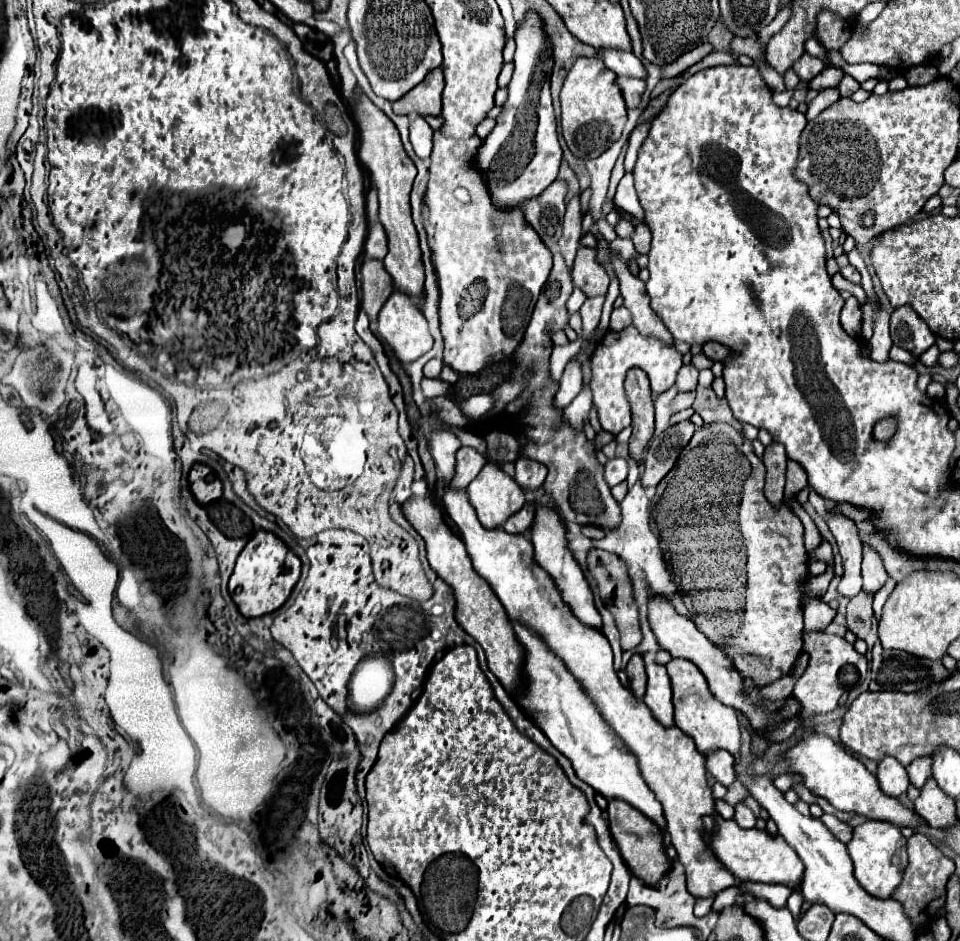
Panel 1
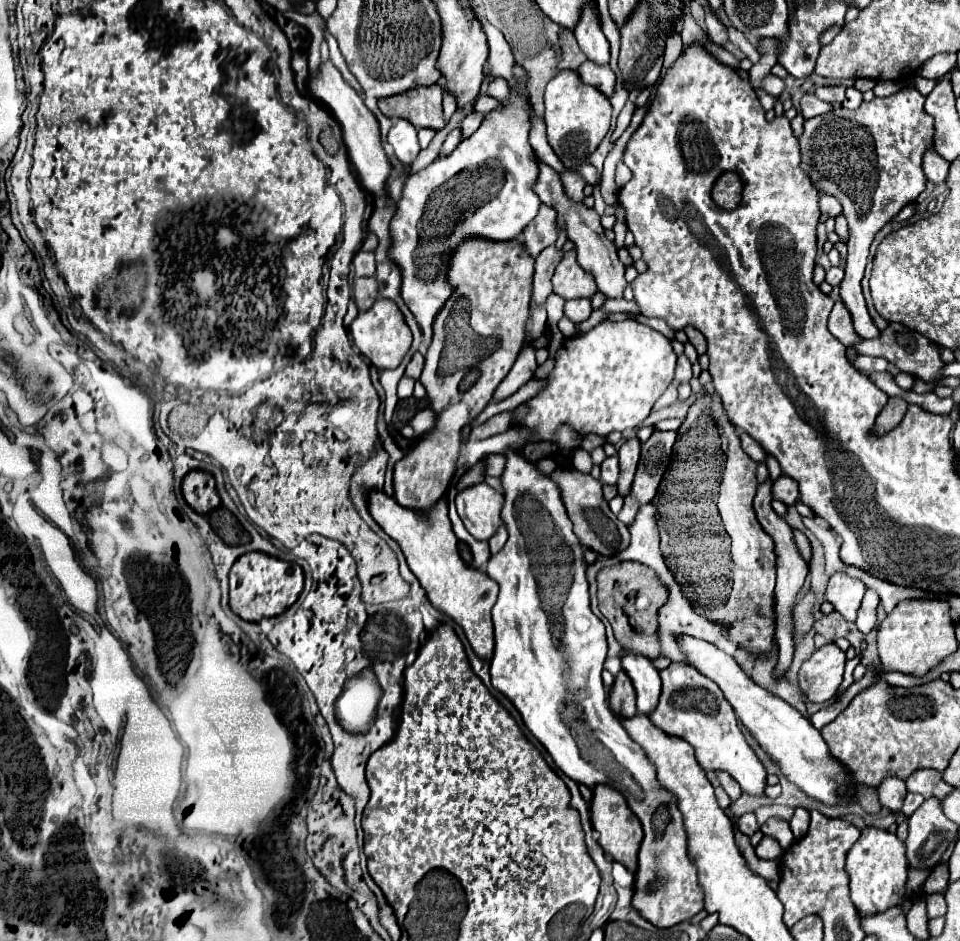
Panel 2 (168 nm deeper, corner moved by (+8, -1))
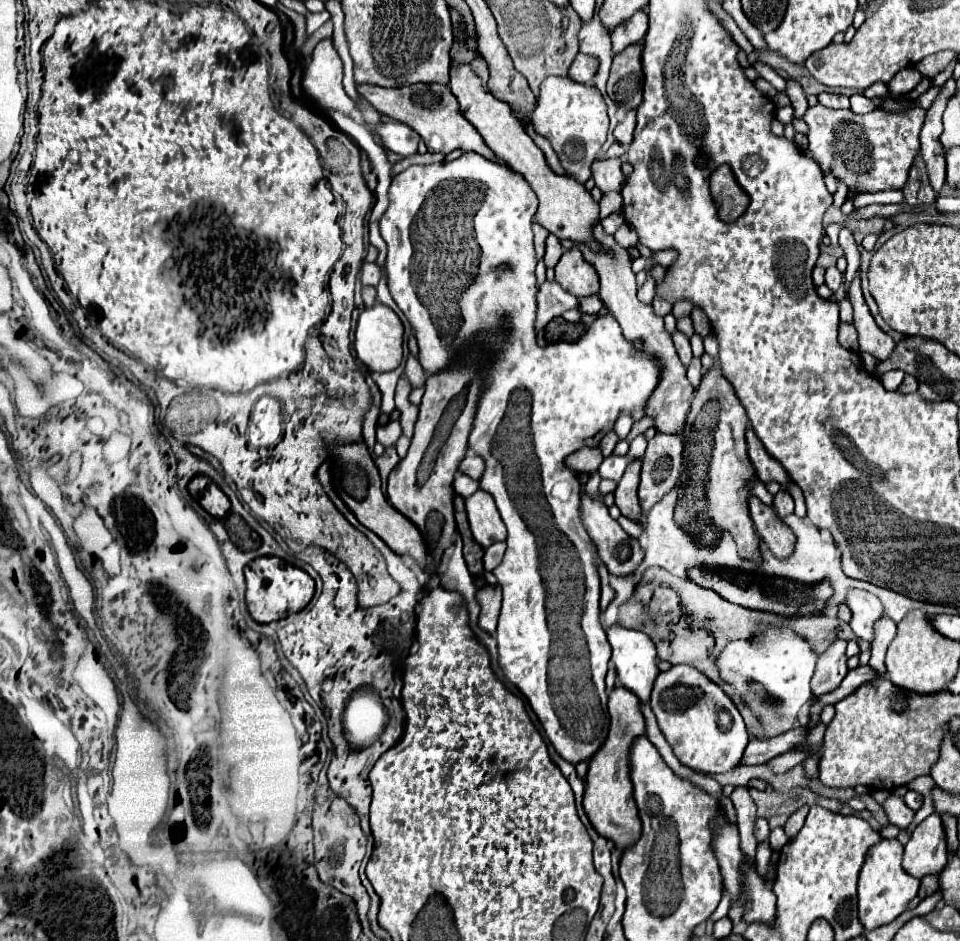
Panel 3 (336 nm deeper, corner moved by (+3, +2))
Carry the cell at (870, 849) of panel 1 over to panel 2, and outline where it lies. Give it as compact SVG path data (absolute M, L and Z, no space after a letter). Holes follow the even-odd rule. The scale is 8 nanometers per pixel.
M865 827L861 831L859 841L851 847L847 855L847 873L849 873L849 887L851 887L851 899L857 907L859 917L867 917L873 913L883 913L889 907L897 907L907 897L907 859L905 859L905 843L897 839L897 835L891 835L883 829Z

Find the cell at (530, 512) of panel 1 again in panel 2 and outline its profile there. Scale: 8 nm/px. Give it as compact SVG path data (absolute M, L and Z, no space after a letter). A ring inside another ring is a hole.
M499 527L499 531L489 539L489 547L491 547L491 555L495 555L507 541L507 529Z

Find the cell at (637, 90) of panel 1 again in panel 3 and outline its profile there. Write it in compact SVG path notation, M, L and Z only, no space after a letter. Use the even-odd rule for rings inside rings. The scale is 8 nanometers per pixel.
M578 54L576 60L570 66L568 76L574 78L574 82L582 82L582 84L592 84L594 76L598 70L598 58L588 56L588 54Z

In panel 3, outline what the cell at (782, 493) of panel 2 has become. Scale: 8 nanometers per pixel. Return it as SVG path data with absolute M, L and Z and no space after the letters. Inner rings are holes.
M780 490L776 496L774 496L774 508L780 516L788 516L794 512L794 500L792 496L786 492L786 490Z

